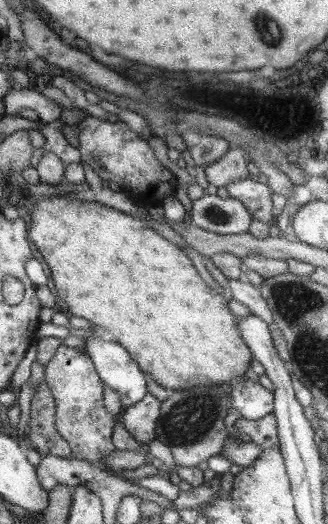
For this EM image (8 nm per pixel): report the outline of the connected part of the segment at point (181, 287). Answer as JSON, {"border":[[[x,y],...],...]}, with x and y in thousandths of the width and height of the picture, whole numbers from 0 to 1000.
{"border":[[[192,368],[116,384],[76,410],[88,416],[95,458],[159,517],[171,567],[207,601],[256,607],[284,622],[329,630],[445,718],[485,737],[518,746],[695,737],[701,725],[732,721],[756,706],[768,676],[720,630],[695,573],[622,542],[579,492],[567,492],[549,473],[482,450],[457,433],[445,435],[427,416],[268,384],[268,374],[229,380]]]}

